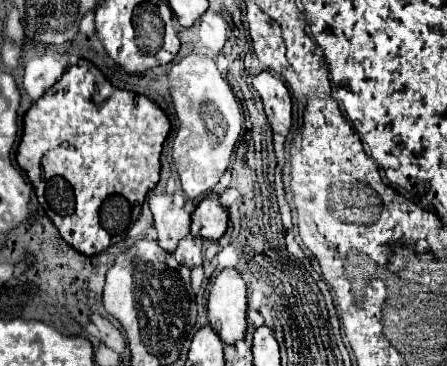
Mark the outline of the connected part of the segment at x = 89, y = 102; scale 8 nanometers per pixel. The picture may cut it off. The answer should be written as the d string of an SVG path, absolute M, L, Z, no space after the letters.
M78 60L74 66L70 66L64 76L42 96L38 98L32 108L26 112L24 116L24 132L22 132L22 140L18 144L18 152L16 152L16 160L18 160L18 166L28 174L32 186L34 186L34 192L36 192L36 198L40 202L40 206L44 208L44 212L48 214L48 218L54 222L54 226L60 230L62 238L72 246L76 248L78 252L86 254L86 256L92 256L92 254L98 254L102 250L106 250L108 246L120 242L124 238L124 234L128 232L130 224L134 220L138 220L140 216L140 208L142 208L142 202L146 198L146 194L158 184L160 180L160 154L162 154L162 144L166 140L170 132L170 122L168 122L168 116L166 112L148 96L144 94L136 94L136 92L130 92L130 90L120 90L116 86L112 86L108 82L108 78L104 76L104 72L100 68L96 68L92 62L88 60Z

